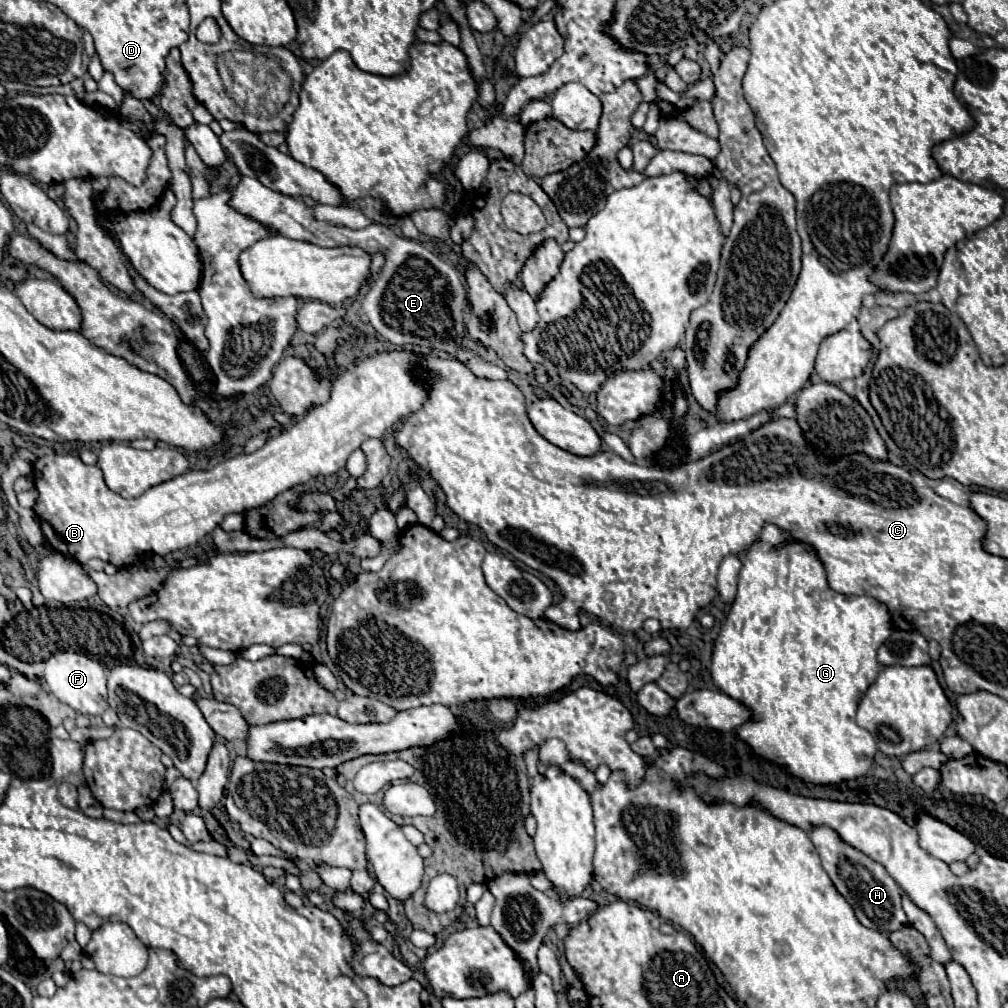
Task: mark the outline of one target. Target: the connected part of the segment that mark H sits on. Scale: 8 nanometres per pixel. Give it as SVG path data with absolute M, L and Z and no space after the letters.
M817 825L811 833L811 841L821 857L823 869L831 877L837 891L847 899L847 903L853 907L857 919L861 925L875 929L879 933L891 933L907 925L907 915L901 909L901 891L895 879L871 857L867 857L863 851L847 845L839 833L835 833L831 827Z

